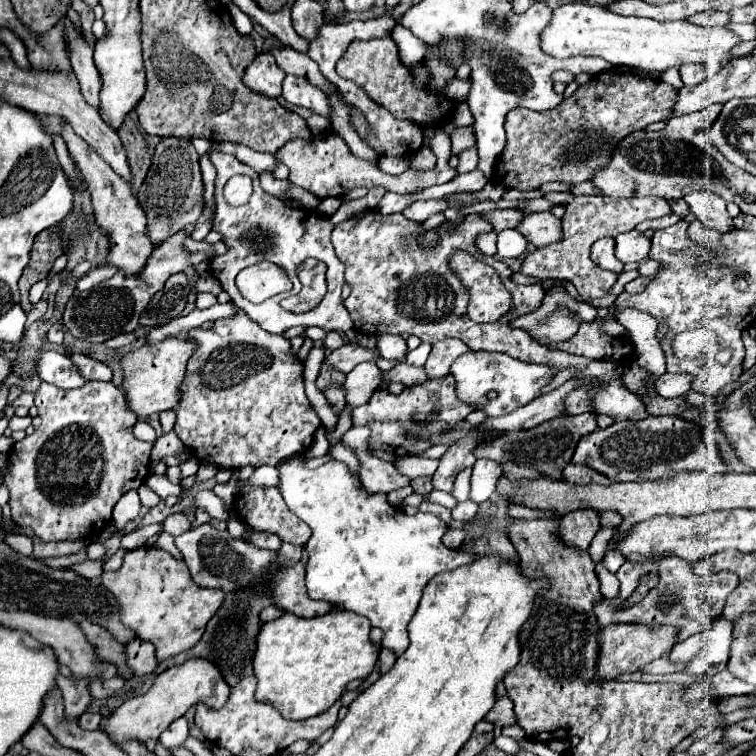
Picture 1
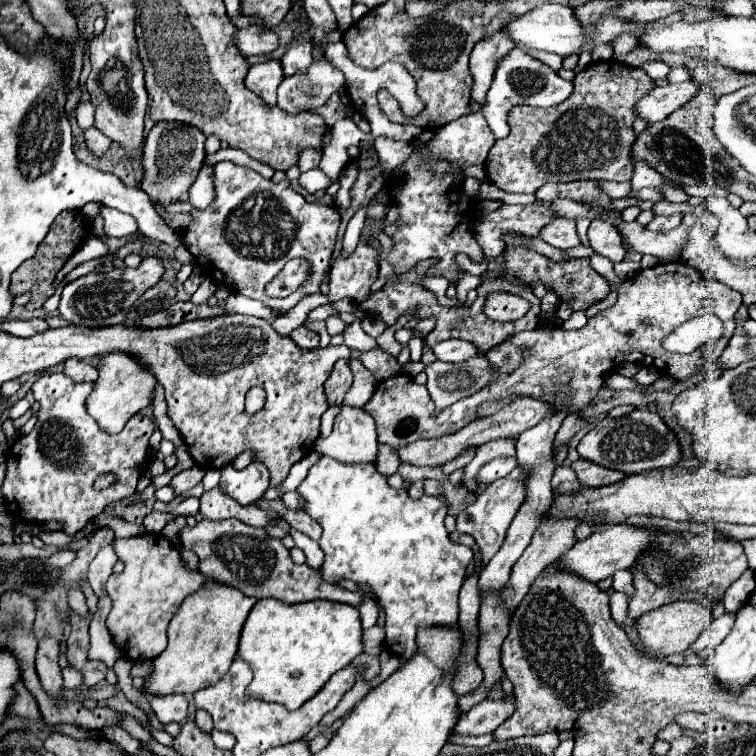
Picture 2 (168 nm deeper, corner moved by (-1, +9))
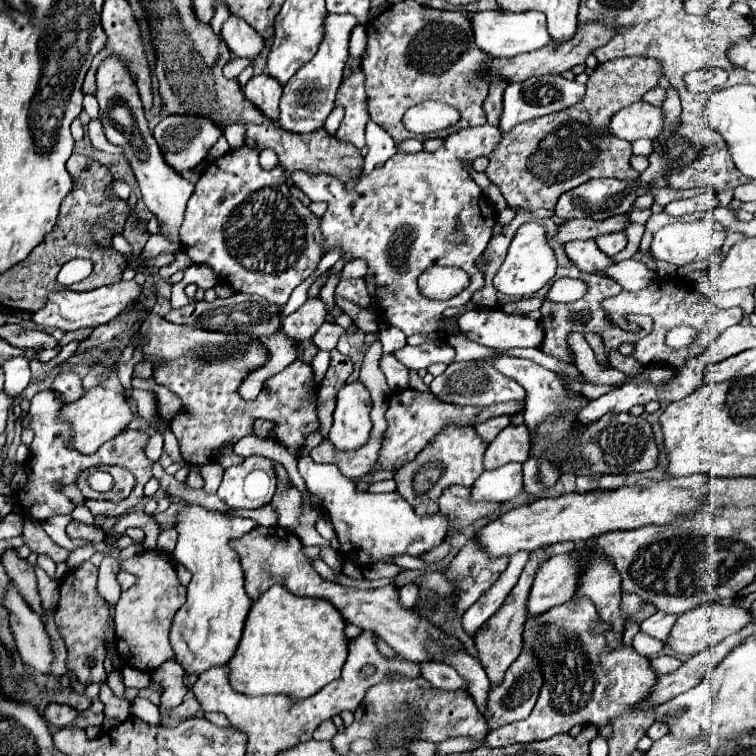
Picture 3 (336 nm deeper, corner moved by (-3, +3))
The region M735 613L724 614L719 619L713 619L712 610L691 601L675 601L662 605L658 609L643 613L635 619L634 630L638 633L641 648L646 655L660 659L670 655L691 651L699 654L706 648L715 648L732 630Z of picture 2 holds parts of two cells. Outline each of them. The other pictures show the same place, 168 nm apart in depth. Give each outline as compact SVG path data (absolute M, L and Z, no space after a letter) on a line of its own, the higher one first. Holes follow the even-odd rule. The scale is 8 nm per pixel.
M675 601L643 613L641 617L635 619L633 628L642 643L640 649L649 657L660 659L687 651L690 644L710 626L712 620L712 610L699 603Z
M735 613L724 614L719 619L713 619L710 626L694 640L687 651L699 654L706 648L715 648L732 630Z

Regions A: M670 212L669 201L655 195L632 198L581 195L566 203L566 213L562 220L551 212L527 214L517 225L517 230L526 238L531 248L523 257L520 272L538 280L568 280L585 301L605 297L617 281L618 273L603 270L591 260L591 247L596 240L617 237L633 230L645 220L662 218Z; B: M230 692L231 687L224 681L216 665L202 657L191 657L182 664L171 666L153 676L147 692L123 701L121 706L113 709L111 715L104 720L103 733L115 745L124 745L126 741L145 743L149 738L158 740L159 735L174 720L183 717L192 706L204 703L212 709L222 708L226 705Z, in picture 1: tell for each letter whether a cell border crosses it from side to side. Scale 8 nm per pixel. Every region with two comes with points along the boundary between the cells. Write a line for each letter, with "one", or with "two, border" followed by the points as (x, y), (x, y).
A: two, border (562, 220), (558, 241), (531, 249)
B: one

